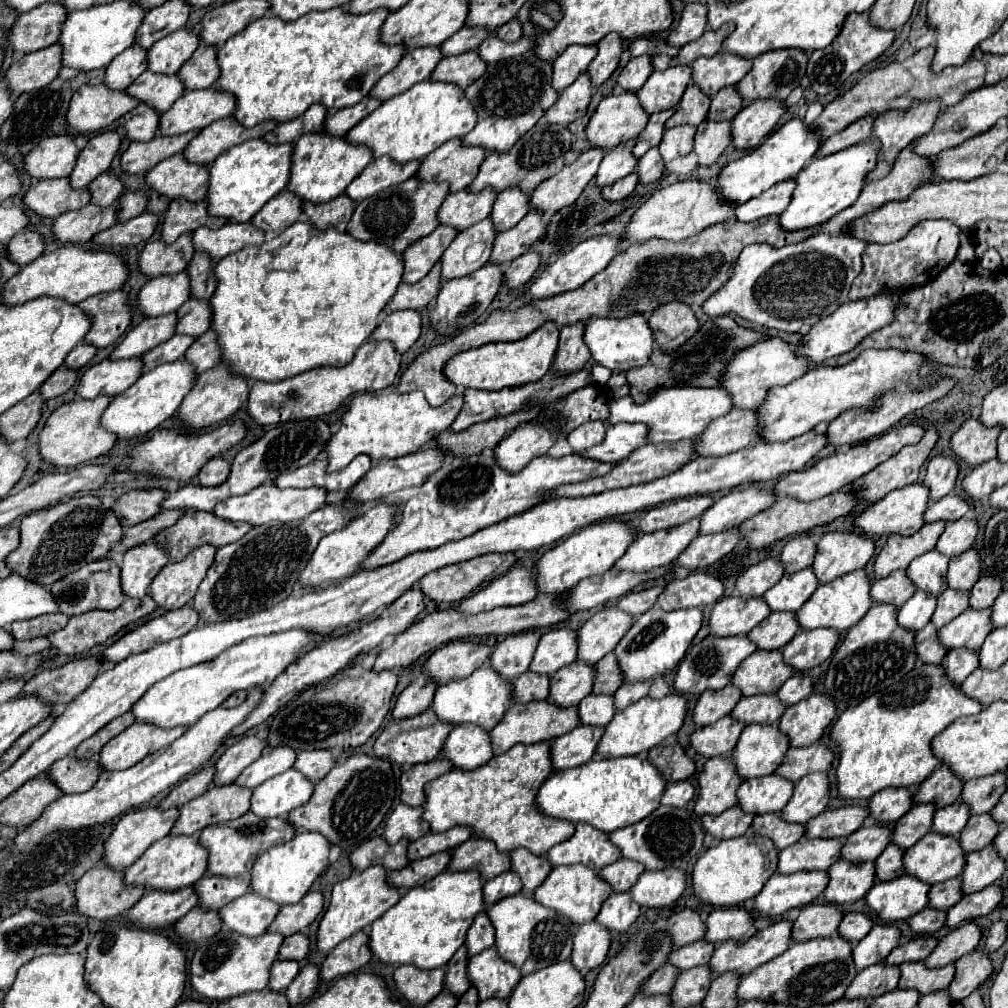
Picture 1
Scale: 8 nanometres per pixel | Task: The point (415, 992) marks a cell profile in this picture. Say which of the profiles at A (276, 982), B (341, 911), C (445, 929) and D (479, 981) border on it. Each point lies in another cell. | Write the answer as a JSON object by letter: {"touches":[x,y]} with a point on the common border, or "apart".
{"A":"apart","B":"apart","C":{"touches":[418,968]},"D":"apart"}

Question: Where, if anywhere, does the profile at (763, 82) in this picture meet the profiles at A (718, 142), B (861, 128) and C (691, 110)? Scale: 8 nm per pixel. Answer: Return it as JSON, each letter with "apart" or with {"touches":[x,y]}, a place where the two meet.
{"A":"apart","B":"apart","C":"apart"}

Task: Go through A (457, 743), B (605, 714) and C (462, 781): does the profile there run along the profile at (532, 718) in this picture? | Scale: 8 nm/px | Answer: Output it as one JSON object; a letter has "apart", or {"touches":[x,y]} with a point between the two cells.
{"A":{"touches":[490,743]},"B":{"touches":[577,715]},"C":{"touches":[522,743]}}

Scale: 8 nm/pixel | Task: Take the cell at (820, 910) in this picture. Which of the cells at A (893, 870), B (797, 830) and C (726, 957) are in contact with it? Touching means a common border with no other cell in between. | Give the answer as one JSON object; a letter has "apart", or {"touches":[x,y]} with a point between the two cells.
{"A":"apart","B":"apart","C":{"touches":[790,932]}}

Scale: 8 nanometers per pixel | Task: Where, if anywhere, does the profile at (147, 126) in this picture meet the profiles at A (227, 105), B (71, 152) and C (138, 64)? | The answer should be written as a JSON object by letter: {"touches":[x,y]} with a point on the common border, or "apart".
{"A":{"touches":[158,124]},"B":"apart","C":"apart"}

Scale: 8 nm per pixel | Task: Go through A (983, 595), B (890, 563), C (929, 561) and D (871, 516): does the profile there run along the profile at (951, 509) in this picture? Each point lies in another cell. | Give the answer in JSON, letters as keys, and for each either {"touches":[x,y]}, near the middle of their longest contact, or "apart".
{"A":"apart","B":{"touches":[935,521]},"C":"apart","D":{"touches":[923,513]}}

